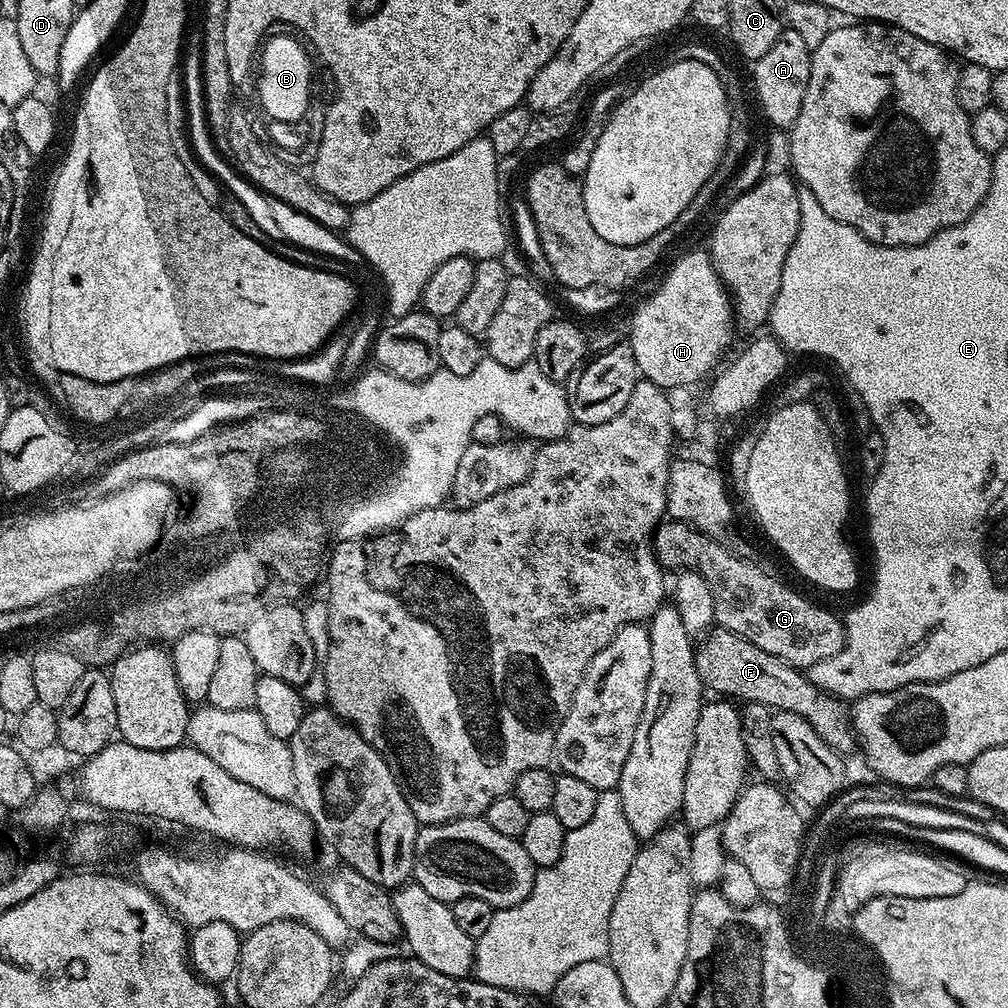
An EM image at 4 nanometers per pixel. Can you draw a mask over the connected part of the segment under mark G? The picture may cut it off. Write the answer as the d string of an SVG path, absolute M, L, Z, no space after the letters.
M669 519L656 529L654 537L656 559L665 569L692 569L704 576L713 594L715 623L730 630L782 658L801 670L814 666L814 662L832 660L844 645L844 621L820 604L811 604L768 572L763 572L751 559L735 556L729 548L714 538L702 534L691 524Z

